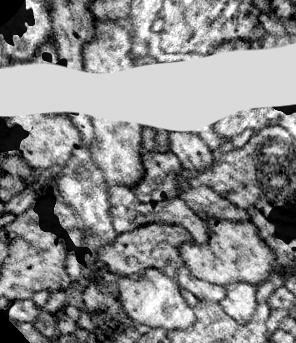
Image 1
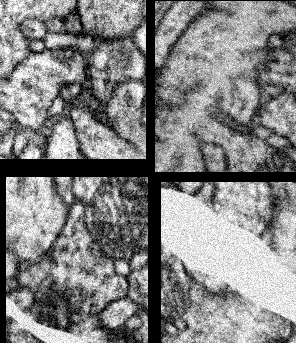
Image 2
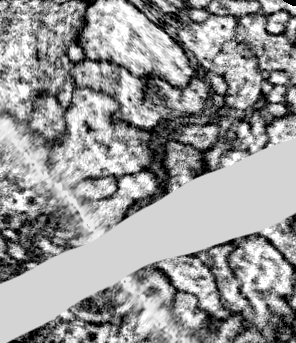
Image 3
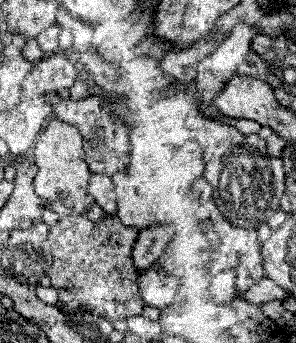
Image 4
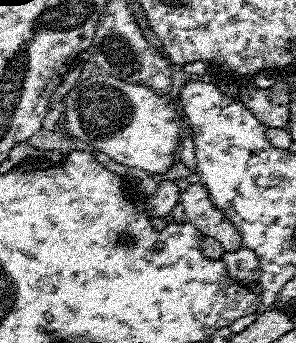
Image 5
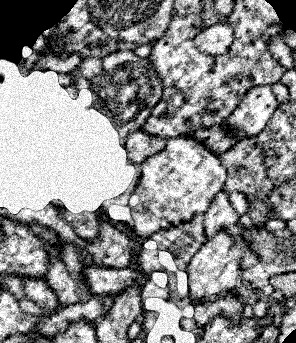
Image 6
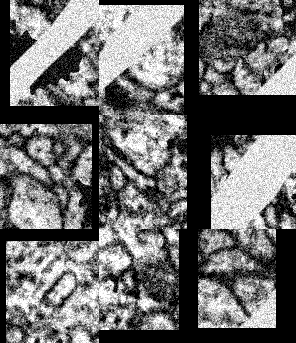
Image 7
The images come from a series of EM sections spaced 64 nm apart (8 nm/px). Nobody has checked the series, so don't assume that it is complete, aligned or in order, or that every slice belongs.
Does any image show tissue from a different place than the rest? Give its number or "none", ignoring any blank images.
5

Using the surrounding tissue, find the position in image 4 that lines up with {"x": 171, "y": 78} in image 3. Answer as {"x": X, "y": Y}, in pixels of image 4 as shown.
{"x": 71, "y": 144}

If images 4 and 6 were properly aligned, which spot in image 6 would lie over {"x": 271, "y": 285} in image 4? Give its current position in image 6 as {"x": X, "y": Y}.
{"x": 187, "y": 5}

